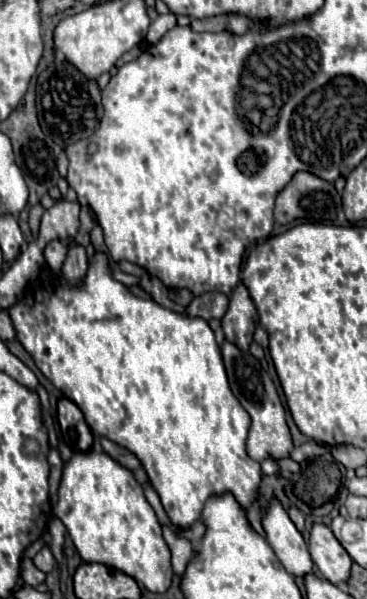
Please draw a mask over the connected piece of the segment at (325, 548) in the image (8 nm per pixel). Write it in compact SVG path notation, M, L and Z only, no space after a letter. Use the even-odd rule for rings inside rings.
M313 523L309 533L309 555L315 569L331 583L345 583L345 579L349 579L351 557L327 525Z

